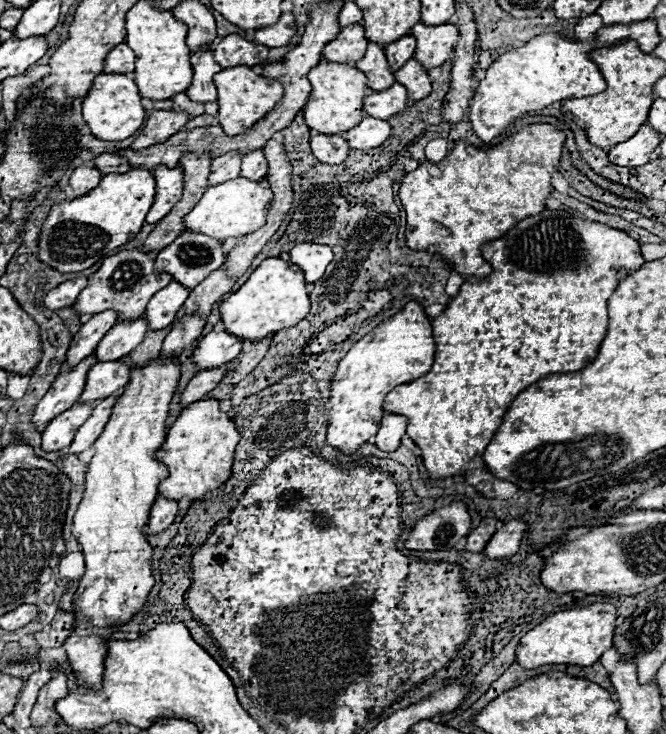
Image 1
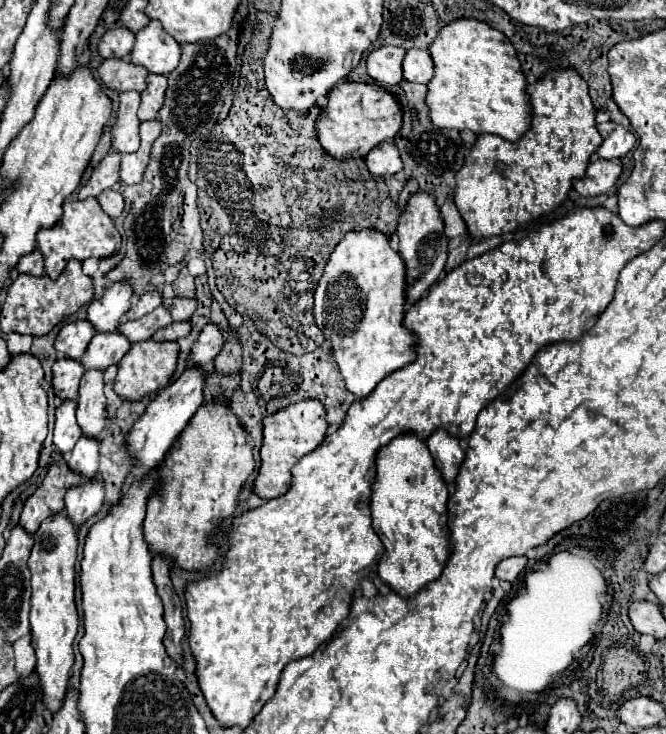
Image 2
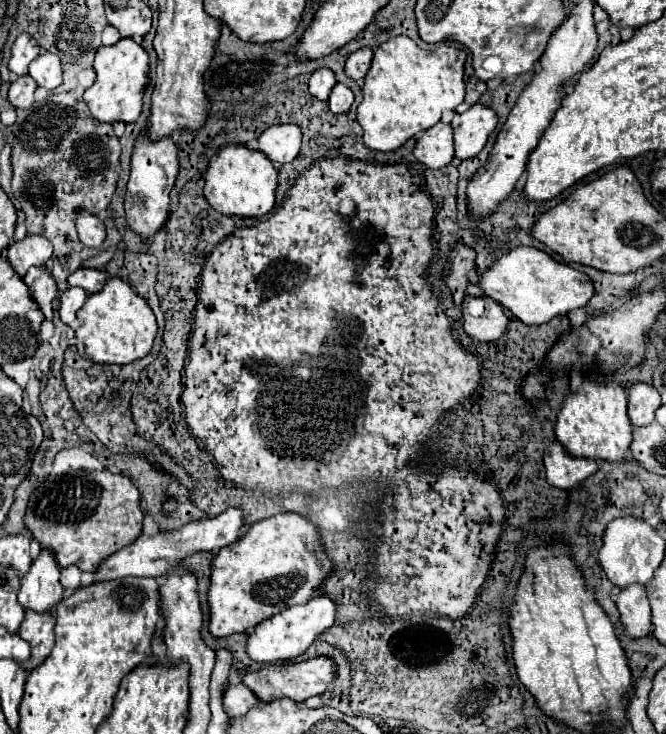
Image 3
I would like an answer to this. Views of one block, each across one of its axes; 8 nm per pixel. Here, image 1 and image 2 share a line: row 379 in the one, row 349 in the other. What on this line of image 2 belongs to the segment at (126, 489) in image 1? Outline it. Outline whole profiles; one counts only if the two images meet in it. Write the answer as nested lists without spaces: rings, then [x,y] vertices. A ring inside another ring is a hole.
[[[172,322],[168,328],[158,330],[152,340],[132,344],[128,354],[118,362],[118,374],[114,380],[114,392],[128,402],[138,402],[146,398],[148,394],[156,394],[162,388],[170,384],[170,378],[176,370],[178,362],[178,344],[176,340],[182,336],[190,334],[190,324],[188,322]],[[156,340],[156,342],[154,342]]]

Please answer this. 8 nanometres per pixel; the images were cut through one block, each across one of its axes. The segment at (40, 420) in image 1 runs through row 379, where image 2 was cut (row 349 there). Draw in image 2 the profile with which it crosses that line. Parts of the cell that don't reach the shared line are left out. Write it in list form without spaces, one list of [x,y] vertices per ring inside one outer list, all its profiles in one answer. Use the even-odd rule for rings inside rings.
[[[76,320],[76,322],[68,322],[56,336],[54,348],[58,352],[62,352],[68,358],[80,360],[90,344],[90,340],[94,338],[96,330],[88,320]]]

